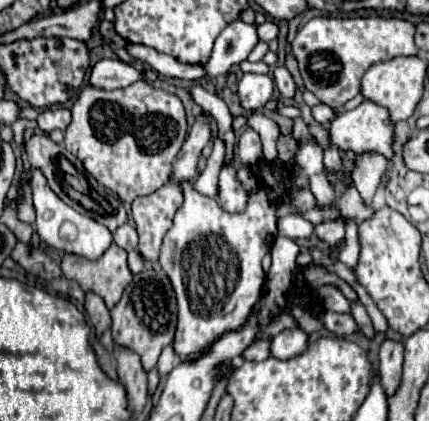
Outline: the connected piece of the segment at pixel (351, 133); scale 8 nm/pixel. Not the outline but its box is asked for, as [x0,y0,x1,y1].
[329,101,395,161]

